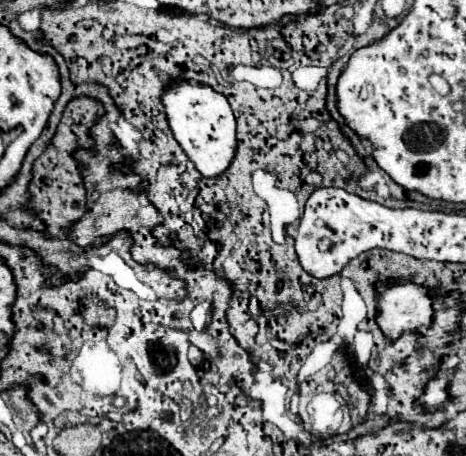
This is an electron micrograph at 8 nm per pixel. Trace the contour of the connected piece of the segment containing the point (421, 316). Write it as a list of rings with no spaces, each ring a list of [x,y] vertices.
[[[378,284],[378,296],[376,320],[390,340],[396,340],[404,330],[426,330],[430,326],[432,300],[420,286],[394,284],[384,288]]]

